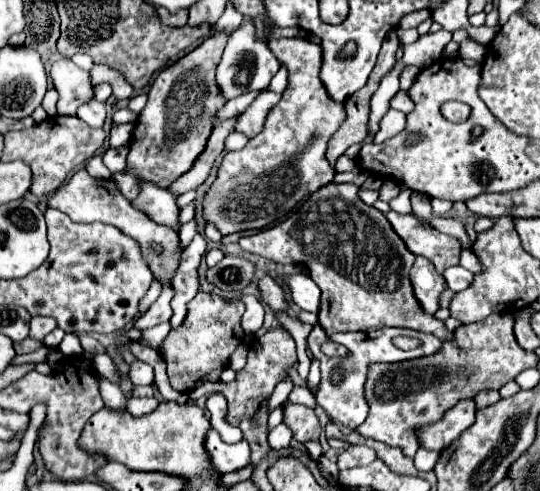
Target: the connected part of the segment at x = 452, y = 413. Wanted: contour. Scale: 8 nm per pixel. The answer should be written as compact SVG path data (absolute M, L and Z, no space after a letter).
M461 399L455 407L445 411L445 415L431 425L423 425L415 431L419 447L429 451L443 451L449 447L465 429L475 423L475 401L473 399Z

